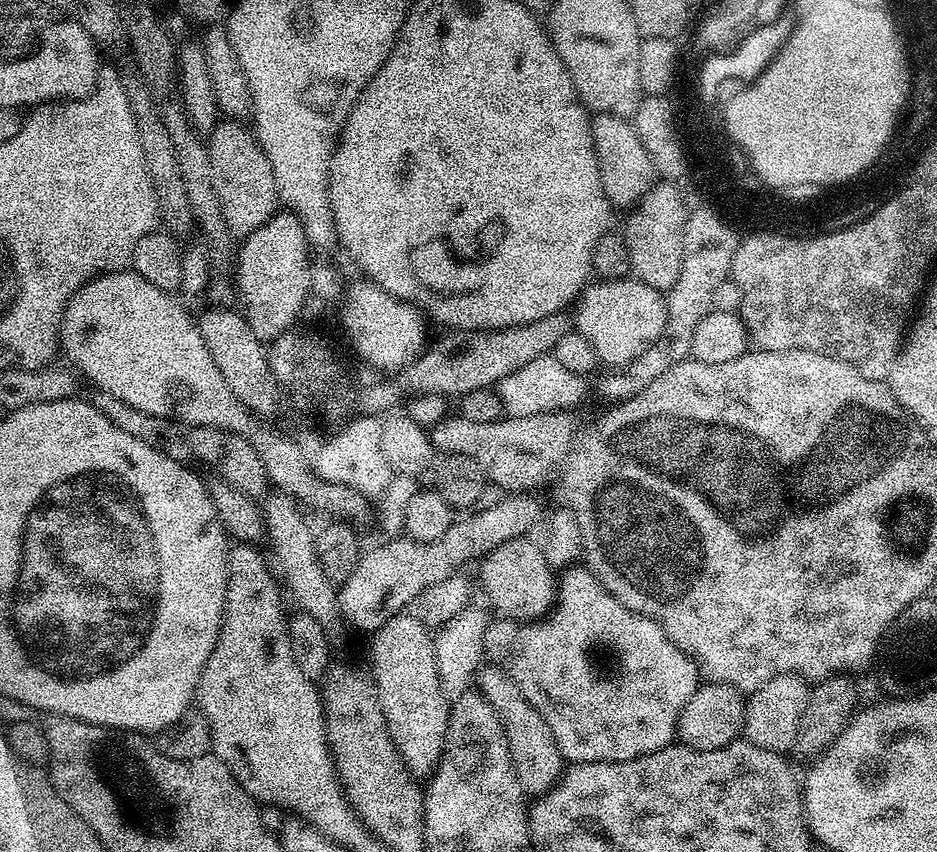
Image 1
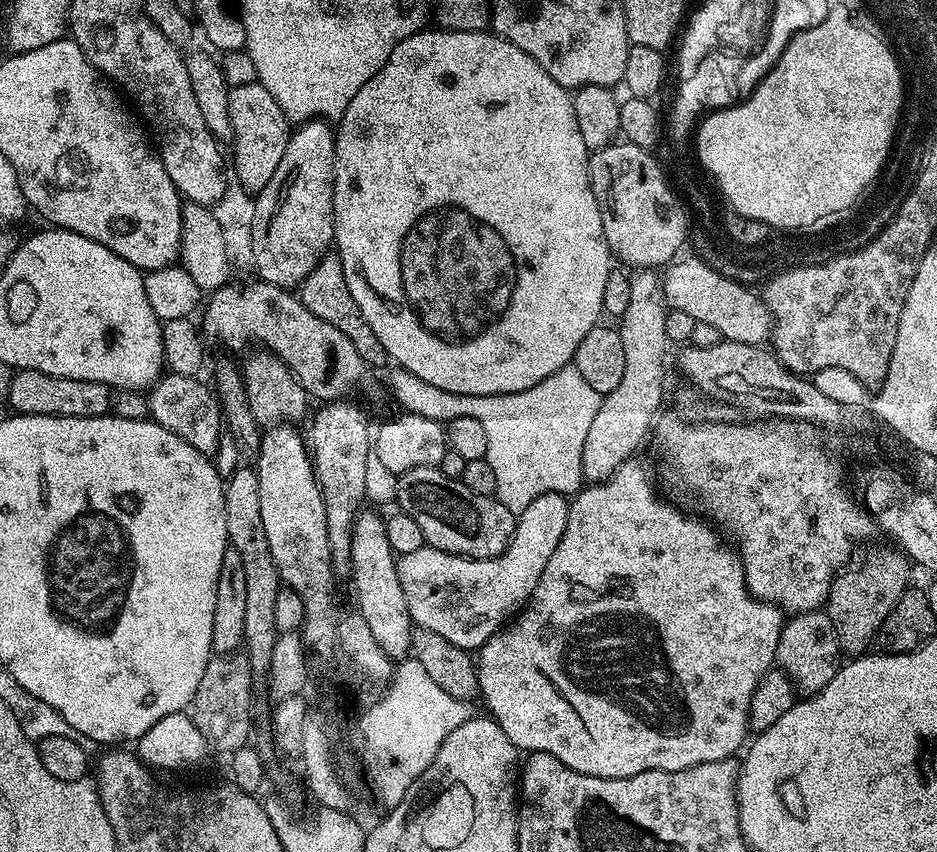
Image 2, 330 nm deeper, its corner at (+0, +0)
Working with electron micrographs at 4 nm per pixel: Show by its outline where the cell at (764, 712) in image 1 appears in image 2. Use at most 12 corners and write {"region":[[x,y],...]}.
{"region":[[827,611],[793,615],[780,629],[776,664],[804,694],[842,666]]}

